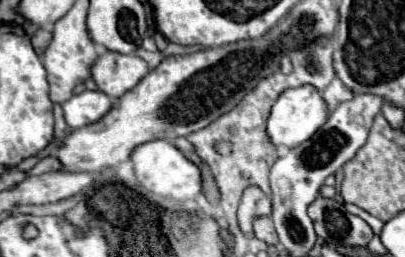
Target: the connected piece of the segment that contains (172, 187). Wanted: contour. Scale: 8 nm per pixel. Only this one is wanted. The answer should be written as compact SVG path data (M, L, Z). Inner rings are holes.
M160 139L160 141L138 145L132 153L132 163L134 163L134 173L140 185L144 185L154 195L168 197L174 201L188 201L188 199L194 199L202 191L200 169L192 161L188 161L170 141Z

